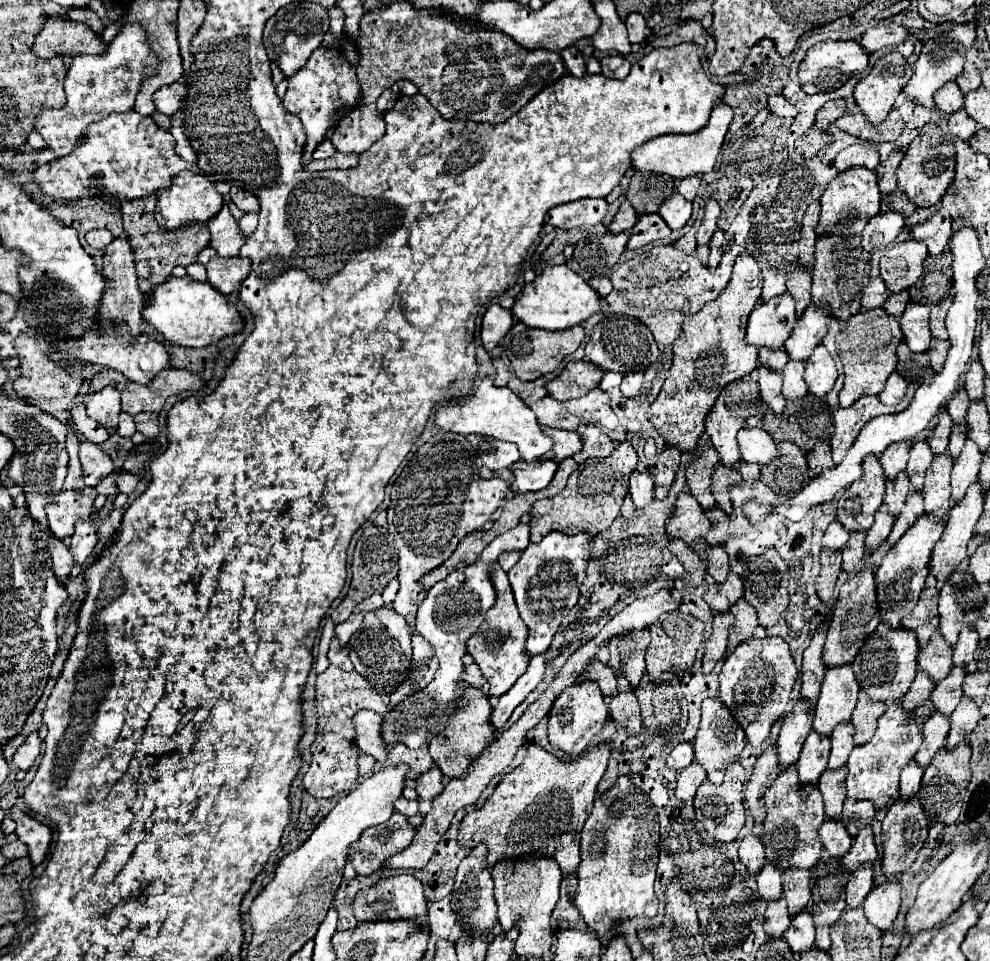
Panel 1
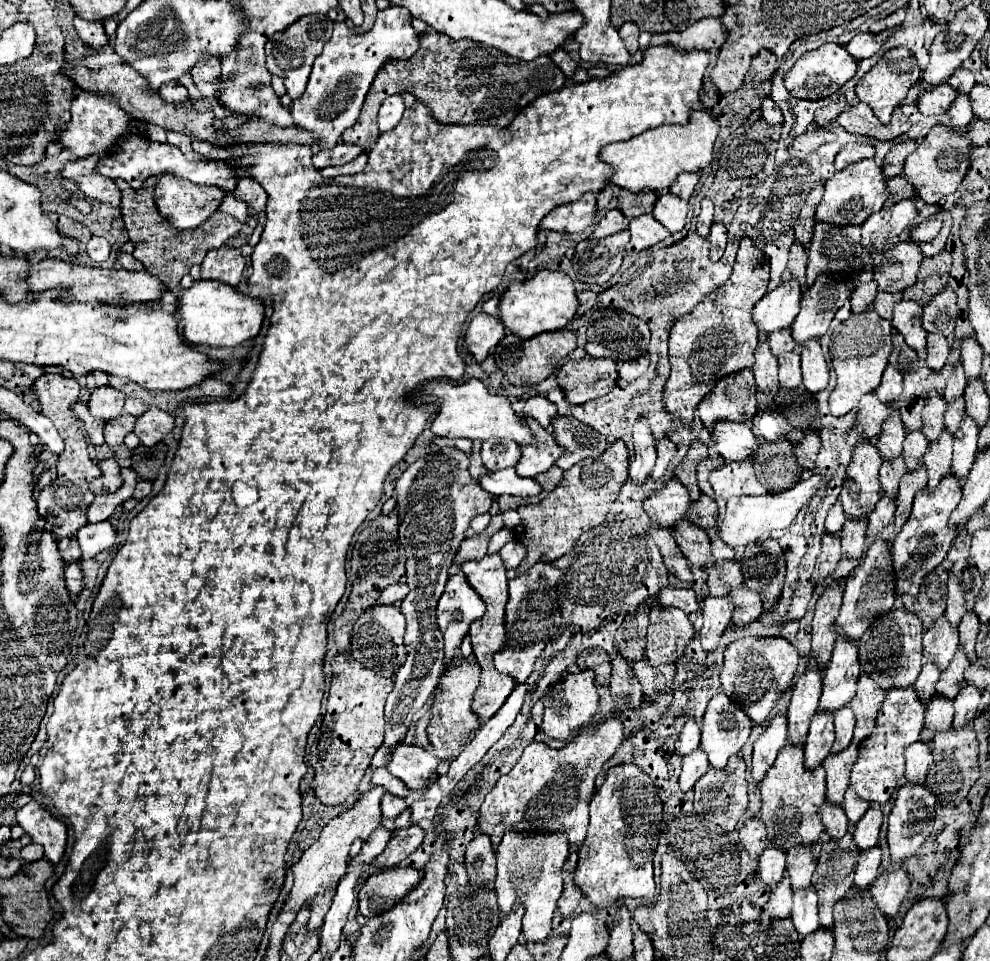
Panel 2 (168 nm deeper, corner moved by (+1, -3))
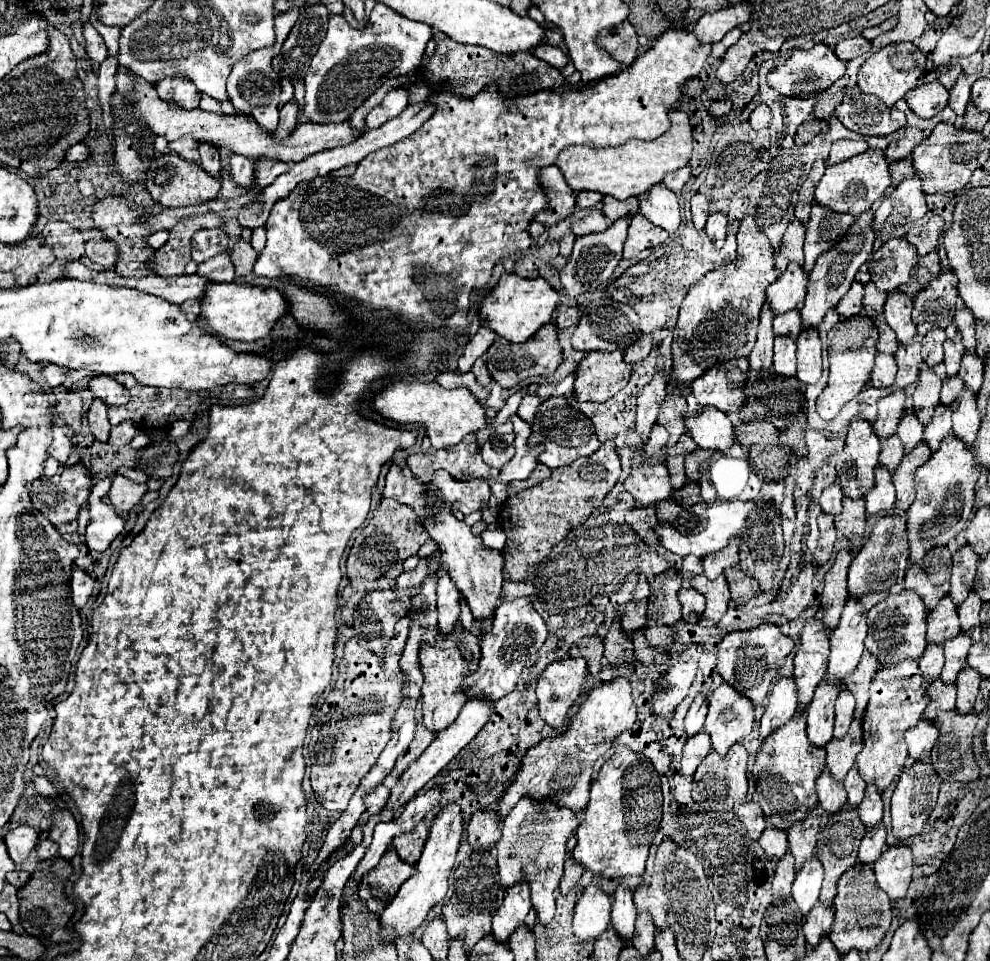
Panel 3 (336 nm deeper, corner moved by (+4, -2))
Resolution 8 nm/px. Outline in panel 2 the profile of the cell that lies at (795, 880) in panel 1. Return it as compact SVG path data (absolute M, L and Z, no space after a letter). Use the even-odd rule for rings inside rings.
M798 844L796 848L790 848L788 850L786 874L788 874L794 890L808 888L812 884L814 868L816 868L816 860L812 856L812 846Z

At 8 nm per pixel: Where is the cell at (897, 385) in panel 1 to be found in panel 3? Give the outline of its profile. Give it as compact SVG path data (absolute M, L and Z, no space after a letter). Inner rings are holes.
M877 353L875 367L871 373L871 385L873 387L891 387L895 383L895 375L897 375L895 357L885 355L885 353Z

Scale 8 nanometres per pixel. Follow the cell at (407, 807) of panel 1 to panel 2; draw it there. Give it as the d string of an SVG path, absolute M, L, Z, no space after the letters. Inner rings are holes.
M388 792L384 794L382 804L380 804L380 808L382 808L382 816L384 816L384 818L396 818L406 806L408 806L408 804L406 804L404 798L392 796L392 794L388 794Z

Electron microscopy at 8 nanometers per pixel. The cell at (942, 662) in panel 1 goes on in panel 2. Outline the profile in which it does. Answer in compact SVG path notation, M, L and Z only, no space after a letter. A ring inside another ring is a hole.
M940 616L926 632L924 632L924 658L932 660L940 670L948 668L954 652L958 648L958 630Z

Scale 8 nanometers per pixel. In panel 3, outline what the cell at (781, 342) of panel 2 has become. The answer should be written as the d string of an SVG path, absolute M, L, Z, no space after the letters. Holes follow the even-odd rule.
M789 311L785 315L779 315L773 319L773 331L775 335L789 335L791 339L797 339L799 333L803 331L801 327L801 319L799 319L799 311Z

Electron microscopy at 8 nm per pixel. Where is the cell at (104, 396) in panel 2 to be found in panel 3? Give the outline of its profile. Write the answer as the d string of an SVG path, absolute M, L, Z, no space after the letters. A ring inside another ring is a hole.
M97 375L89 381L89 391L109 407L121 407L129 401L129 391L109 375Z

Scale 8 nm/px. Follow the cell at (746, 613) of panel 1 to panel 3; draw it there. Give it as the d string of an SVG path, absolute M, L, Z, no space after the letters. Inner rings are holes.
M739 567L725 571L725 577L727 577L729 589L731 589L731 599L733 599L737 605L747 603L747 601L753 599L753 597L757 595L757 591L759 591L757 579L745 577L745 575L739 571Z

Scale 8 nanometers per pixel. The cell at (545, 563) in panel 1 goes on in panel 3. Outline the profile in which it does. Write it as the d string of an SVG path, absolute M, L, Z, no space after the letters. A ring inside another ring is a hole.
M519 597L513 601L505 601L495 609L495 621L491 633L481 641L481 661L479 669L473 671L465 681L463 687L467 689L469 697L485 695L493 701L501 699L503 695L511 693L519 681L521 669L525 661L537 653L547 639L547 627L543 617L533 607L531 597Z

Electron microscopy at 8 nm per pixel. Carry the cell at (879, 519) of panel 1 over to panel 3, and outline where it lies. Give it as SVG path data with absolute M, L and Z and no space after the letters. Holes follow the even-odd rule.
M877 467L875 473L875 487L865 495L865 509L867 515L877 515L877 513L887 513L893 509L895 503L895 487L891 481L889 471L883 467Z

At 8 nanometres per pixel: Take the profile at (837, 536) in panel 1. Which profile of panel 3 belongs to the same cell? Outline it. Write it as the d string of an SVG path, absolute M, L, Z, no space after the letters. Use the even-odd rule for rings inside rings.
M833 483L831 487L827 487L819 499L819 505L823 509L823 513L827 515L839 515L841 507L843 507L843 493L841 487L837 483Z

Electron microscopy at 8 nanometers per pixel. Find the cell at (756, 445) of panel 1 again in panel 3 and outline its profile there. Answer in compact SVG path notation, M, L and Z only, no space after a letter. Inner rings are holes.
M703 407L699 415L687 417L685 421L693 441L701 449L727 453L735 443L735 425L723 411L717 411L715 407Z

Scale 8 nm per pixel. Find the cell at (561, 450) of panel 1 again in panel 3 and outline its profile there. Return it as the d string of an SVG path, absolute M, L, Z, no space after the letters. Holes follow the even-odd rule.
M513 415L511 421L513 421L513 433L515 433L515 455L501 469L501 475L499 475L501 483L509 483L515 479L527 479L537 467L541 451L545 451L541 443L537 445L529 443L529 435L531 435L529 423L525 423L519 415Z

